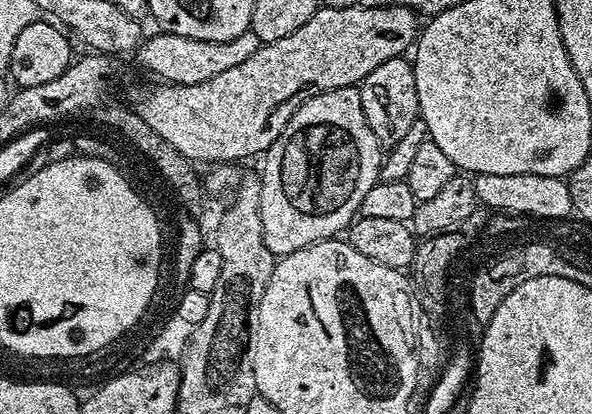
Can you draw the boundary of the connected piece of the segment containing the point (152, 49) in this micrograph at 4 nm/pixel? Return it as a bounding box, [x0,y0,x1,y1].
[135,31,261,85]

